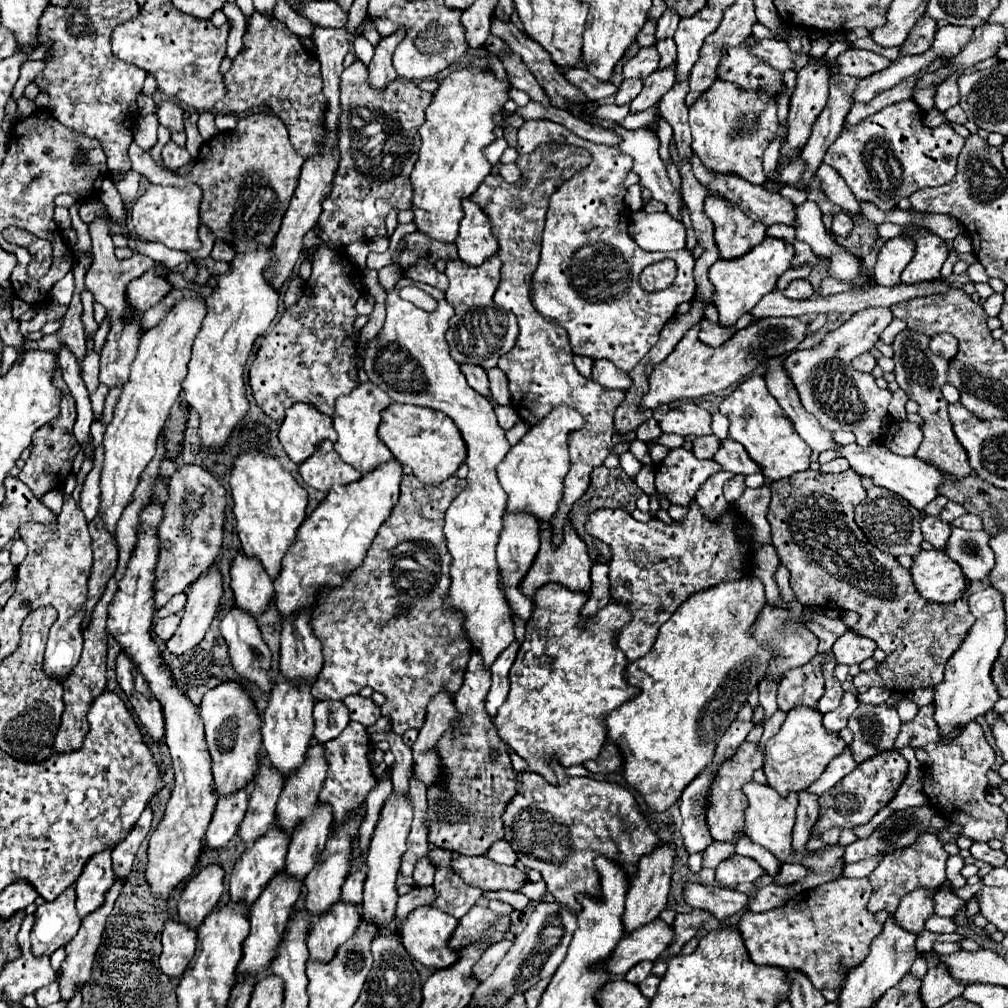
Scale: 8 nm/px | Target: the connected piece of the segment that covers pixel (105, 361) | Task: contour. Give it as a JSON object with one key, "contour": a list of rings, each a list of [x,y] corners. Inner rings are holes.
{"contour":[[[97,218],[89,224],[89,234],[93,240],[93,264],[87,272],[85,284],[91,290],[95,302],[103,304],[107,308],[107,314],[111,316],[111,326],[109,326],[109,334],[107,334],[107,342],[103,346],[101,352],[101,372],[99,372],[99,382],[105,384],[107,388],[115,388],[115,386],[125,386],[129,382],[129,368],[135,360],[141,336],[145,334],[143,326],[141,326],[141,316],[143,312],[133,310],[133,306],[129,304],[125,292],[127,292],[127,284],[131,280],[135,280],[137,276],[145,274],[147,270],[153,268],[153,260],[143,256],[143,254],[133,254],[129,260],[119,260],[115,258],[113,250],[113,240],[109,236],[109,228],[107,228],[107,218]]]}

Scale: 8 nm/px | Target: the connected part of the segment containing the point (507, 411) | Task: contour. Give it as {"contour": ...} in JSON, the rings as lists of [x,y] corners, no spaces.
{"contour":[[[489,394],[487,396],[487,400],[491,402],[494,407],[494,412],[497,416],[497,420],[499,425],[505,430],[509,430],[513,427],[513,425],[517,422],[518,414],[511,408],[511,406],[501,406],[495,403],[495,398],[493,398],[493,394]]]}

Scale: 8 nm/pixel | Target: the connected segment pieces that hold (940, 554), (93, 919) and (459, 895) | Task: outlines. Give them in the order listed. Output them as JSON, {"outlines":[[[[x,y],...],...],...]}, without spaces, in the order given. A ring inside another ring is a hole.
{"outlines":[[[[921,550],[913,556],[911,574],[917,592],[931,602],[951,604],[967,590],[965,574],[943,550]]],[[[115,880],[109,892],[105,894],[105,902],[97,912],[91,912],[85,916],[81,922],[79,932],[73,936],[73,942],[67,944],[67,958],[61,964],[61,976],[59,976],[59,986],[61,986],[61,998],[69,1000],[73,996],[75,984],[85,984],[91,978],[91,966],[95,952],[101,944],[101,934],[105,930],[105,922],[115,906],[115,900],[119,898],[121,888],[125,886],[125,880]]],[[[431,848],[427,854],[431,864],[435,866],[433,886],[437,890],[437,900],[433,902],[433,906],[441,910],[451,910],[451,916],[463,918],[469,912],[469,908],[481,898],[483,892],[479,888],[465,884],[457,876],[457,872],[453,872],[453,866],[449,864],[453,856],[457,856],[457,852],[443,848]]]]}

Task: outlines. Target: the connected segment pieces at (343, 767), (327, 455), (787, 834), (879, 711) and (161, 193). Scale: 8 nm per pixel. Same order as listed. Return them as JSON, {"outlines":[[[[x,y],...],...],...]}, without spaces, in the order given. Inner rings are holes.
{"outlines":[[[[349,722],[347,728],[333,740],[321,744],[323,752],[325,752],[325,760],[329,764],[327,768],[327,778],[323,784],[323,790],[319,794],[319,802],[321,804],[329,804],[333,808],[333,826],[345,822],[349,818],[351,812],[355,812],[363,800],[367,798],[367,794],[377,786],[377,778],[373,776],[373,768],[369,762],[369,734],[367,728],[359,722]]],[[[321,442],[313,456],[301,462],[299,474],[303,482],[321,492],[329,492],[335,484],[351,484],[361,478],[361,474],[347,462],[343,462],[333,450],[333,442]]],[[[747,782],[743,786],[743,794],[747,796],[747,810],[745,810],[745,834],[763,848],[771,850],[779,862],[791,862],[795,850],[791,848],[791,830],[795,824],[795,808],[797,808],[797,794],[789,792],[787,796],[779,796],[771,786],[759,782]]],[[[859,702],[859,710],[849,718],[855,762],[859,764],[879,752],[891,750],[899,734],[899,726],[901,718],[895,706],[869,706]]],[[[151,184],[147,192],[133,204],[133,210],[131,210],[133,230],[141,240],[163,242],[169,248],[185,250],[185,252],[199,250],[201,248],[199,204],[201,204],[201,188],[197,184],[187,184],[183,188]]]]}

